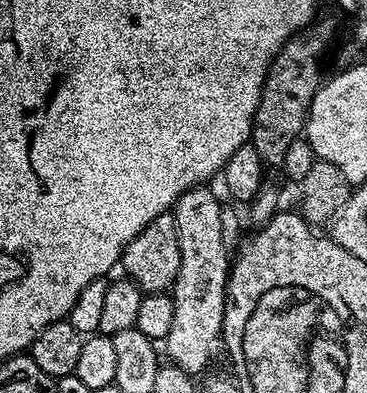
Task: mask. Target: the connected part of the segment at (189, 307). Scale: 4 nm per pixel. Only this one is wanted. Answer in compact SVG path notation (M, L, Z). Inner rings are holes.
M212 187L187 190L171 211L179 238L179 274L171 295L175 302L175 319L171 334L163 342L163 352L170 356L172 367L198 374L209 364L213 347L222 339L221 327L225 317L225 294L229 286L231 252L225 249L225 216Z

